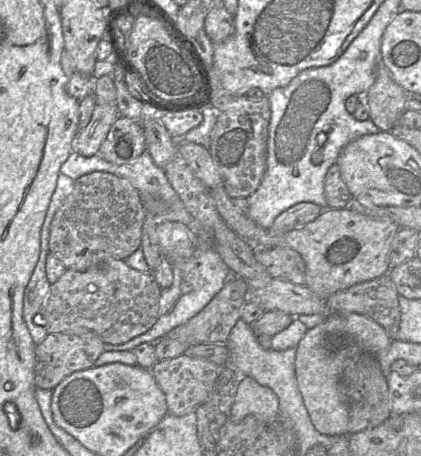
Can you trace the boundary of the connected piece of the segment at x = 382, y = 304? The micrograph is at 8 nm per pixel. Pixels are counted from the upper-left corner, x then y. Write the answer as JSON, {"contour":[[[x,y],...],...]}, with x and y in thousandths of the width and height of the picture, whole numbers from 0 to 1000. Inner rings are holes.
{"contour":[[[924,596],[884,614],[805,636],[777,654],[784,684],[850,686],[900,708],[929,746],[950,711],[945,640]]]}

